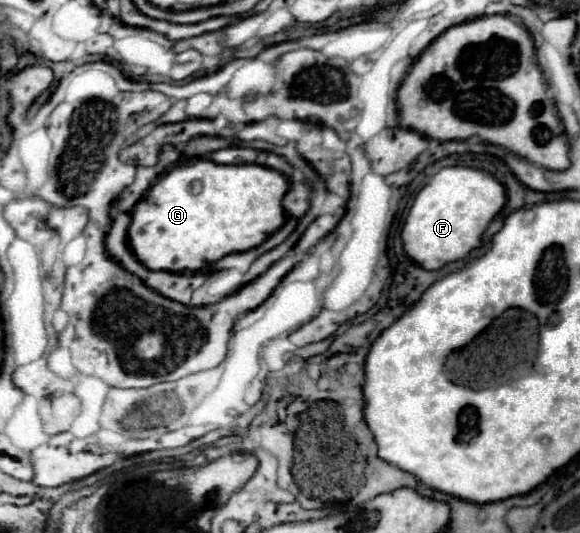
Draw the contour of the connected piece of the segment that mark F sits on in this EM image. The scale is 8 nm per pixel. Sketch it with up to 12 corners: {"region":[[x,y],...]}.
{"region":[[441,168],[401,238],[425,270],[481,248],[505,204],[489,172]]}

